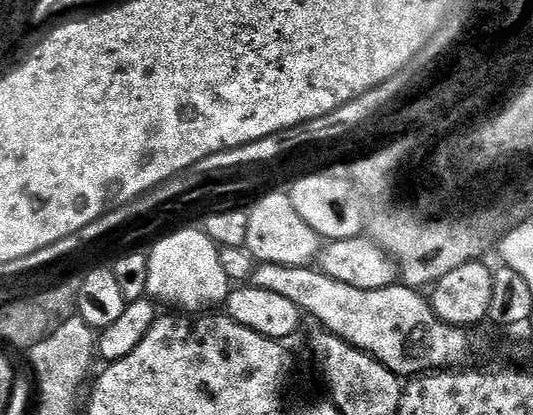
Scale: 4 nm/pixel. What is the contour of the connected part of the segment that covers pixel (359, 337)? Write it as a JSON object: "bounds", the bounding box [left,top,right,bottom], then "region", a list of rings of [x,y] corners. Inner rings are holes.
{"bounds":[250,263,435,370],"region":[[[261,263],[254,268],[256,271],[251,275],[250,286],[257,291],[277,293],[277,297],[285,297],[285,301],[293,301],[293,305],[299,307],[304,316],[312,315],[318,326],[327,332],[331,332],[339,339],[350,343],[359,351],[371,355],[381,365],[392,370],[397,367],[401,359],[401,327],[407,327],[409,317],[427,317],[429,313],[435,313],[431,307],[428,296],[418,290],[404,285],[392,285],[381,289],[357,289],[345,281],[337,281],[333,277],[317,270],[314,266],[290,267],[289,265],[277,265],[276,263]]]}

